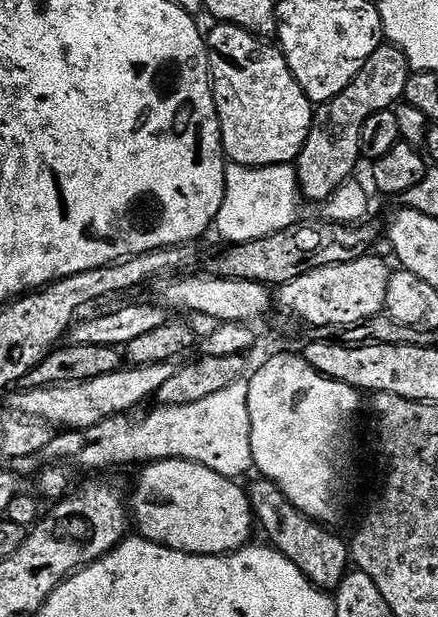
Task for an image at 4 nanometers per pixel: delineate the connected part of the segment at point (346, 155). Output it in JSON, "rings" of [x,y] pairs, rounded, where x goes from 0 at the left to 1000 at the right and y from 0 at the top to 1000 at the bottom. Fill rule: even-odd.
{"rings":[[[870,71],[856,79],[852,91],[842,91],[842,97],[829,105],[824,117],[815,117],[811,128],[797,136],[797,143],[788,143],[788,149],[779,149],[760,162],[735,167],[717,180],[710,193],[710,212],[696,227],[689,246],[683,248],[674,269],[674,285],[683,292],[683,313],[699,326],[703,321],[710,327],[744,329],[763,314],[774,313],[795,300],[792,287],[808,279],[811,267],[822,267],[824,263],[820,254],[824,201],[833,201],[833,194],[842,194],[842,188],[852,188],[852,182],[895,177],[904,170],[900,165],[920,159],[932,125],[934,109],[920,86],[897,73]]]}

